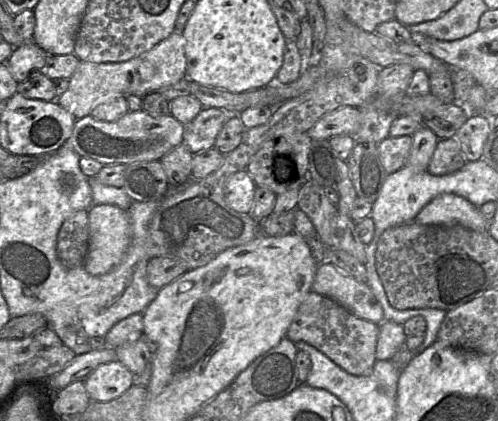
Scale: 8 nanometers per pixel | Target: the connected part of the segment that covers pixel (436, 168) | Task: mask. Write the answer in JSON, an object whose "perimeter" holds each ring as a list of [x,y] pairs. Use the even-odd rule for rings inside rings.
{"perimeter":[[[453,137],[443,138],[437,142],[427,171],[433,175],[446,175],[460,170],[466,162],[458,142]]]}

